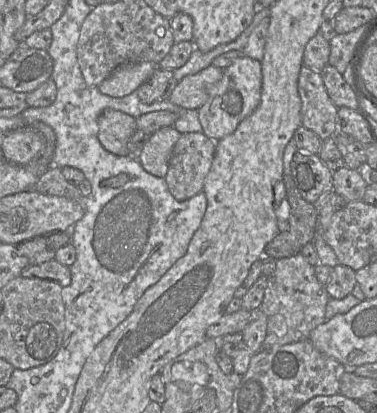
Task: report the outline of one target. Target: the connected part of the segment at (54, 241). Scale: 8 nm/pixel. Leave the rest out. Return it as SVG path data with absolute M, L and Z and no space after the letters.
M52 231L17 244L18 252L27 257L30 264L42 264L55 258L58 249L69 244L70 231Z

